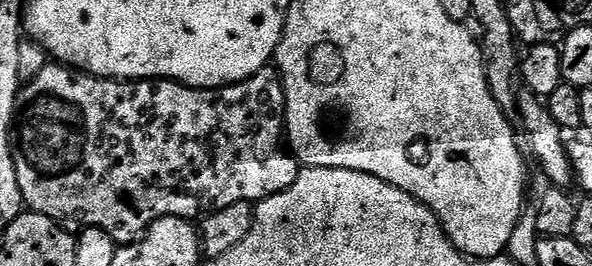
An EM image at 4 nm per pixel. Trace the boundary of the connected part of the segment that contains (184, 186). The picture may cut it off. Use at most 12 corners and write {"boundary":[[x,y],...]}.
{"boundary":[[55,61],[18,183],[135,243],[294,185],[275,66],[227,87]]}

